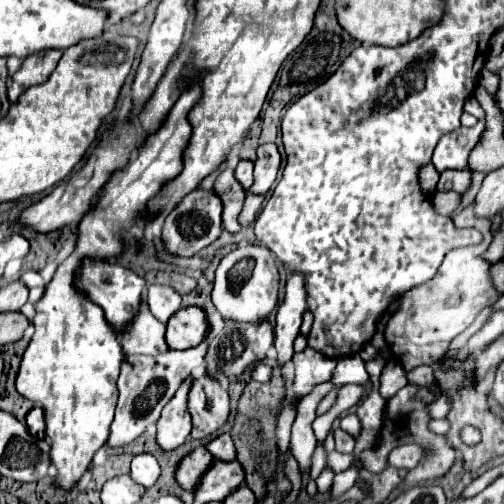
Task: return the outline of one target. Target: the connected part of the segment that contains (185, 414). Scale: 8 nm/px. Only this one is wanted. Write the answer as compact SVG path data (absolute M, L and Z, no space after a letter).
M188 377L172 401L162 409L162 415L158 419L158 445L164 451L172 451L180 447L186 437L190 435L192 423L190 423L190 411L188 411L188 391L192 387L192 377Z

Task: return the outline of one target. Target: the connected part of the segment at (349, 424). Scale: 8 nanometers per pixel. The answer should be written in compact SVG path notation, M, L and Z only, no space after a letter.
M356 413L344 415L344 417L340 419L340 427L342 427L346 433L350 433L352 437L358 437L360 431L362 431L362 423L360 423L360 419L356 417Z

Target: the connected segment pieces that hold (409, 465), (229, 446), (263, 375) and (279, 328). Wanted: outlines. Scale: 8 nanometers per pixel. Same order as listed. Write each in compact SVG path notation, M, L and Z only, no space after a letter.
M408 443L408 445L398 445L396 449L392 449L388 456L388 462L391 465L400 465L402 469L410 471L420 463L420 457L424 457L424 449L416 443Z
M222 433L214 441L210 441L206 447L220 461L234 461L236 459L236 449L234 449L234 441L232 441L230 433Z
M260 363L260 365L256 365L256 367L252 369L252 379L254 379L254 381L268 383L270 377L272 377L272 369L270 369L268 365L264 365L264 363Z
M300 271L290 273L286 283L284 303L278 307L276 329L274 329L274 347L278 351L280 365L288 363L294 355L292 341L300 333L302 315L306 311L306 277Z

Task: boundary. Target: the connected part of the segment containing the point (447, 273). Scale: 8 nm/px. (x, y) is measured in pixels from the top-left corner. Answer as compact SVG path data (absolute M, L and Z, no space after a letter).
M470 205L462 209L453 218L453 222L456 227L476 227L484 235L484 239L478 245L452 249L450 253L446 253L442 265L438 267L436 275L430 281L412 287L400 297L400 307L390 317L384 329L384 337L386 343L390 345L392 355L402 361L406 371L412 371L418 365L438 363L444 357L450 341L464 329L468 329L482 309L492 307L500 299L500 293L490 277L492 263L488 263L482 257L484 249L488 249L492 241L490 221L478 219L474 215L474 205Z

